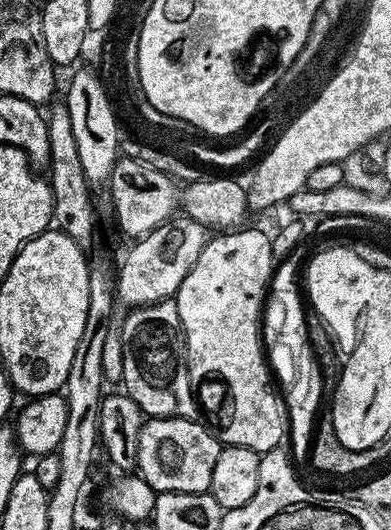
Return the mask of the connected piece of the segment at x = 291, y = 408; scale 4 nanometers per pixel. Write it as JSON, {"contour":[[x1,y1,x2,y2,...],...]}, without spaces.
{"contour":[[298,251,289,253,284,260,278,261,277,267,271,273,269,291,265,297,265,307,261,313,261,339,265,349,267,363,281,389,281,395,287,401,287,422,289,425,289,444,297,451,306,453,310,449,313,439,313,429,320,411,319,396,324,395,320,377,317,375,315,357,311,354,311,345,307,343,307,318,305,308,305,296,301,291,301,260,299,264]]}

